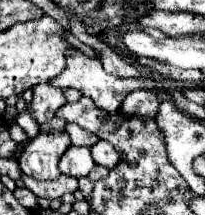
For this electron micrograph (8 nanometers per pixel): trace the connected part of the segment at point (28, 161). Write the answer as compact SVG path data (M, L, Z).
M40 133L28 141L18 157L22 171L36 181L52 181L60 177L58 161L70 147L70 137L66 133Z

